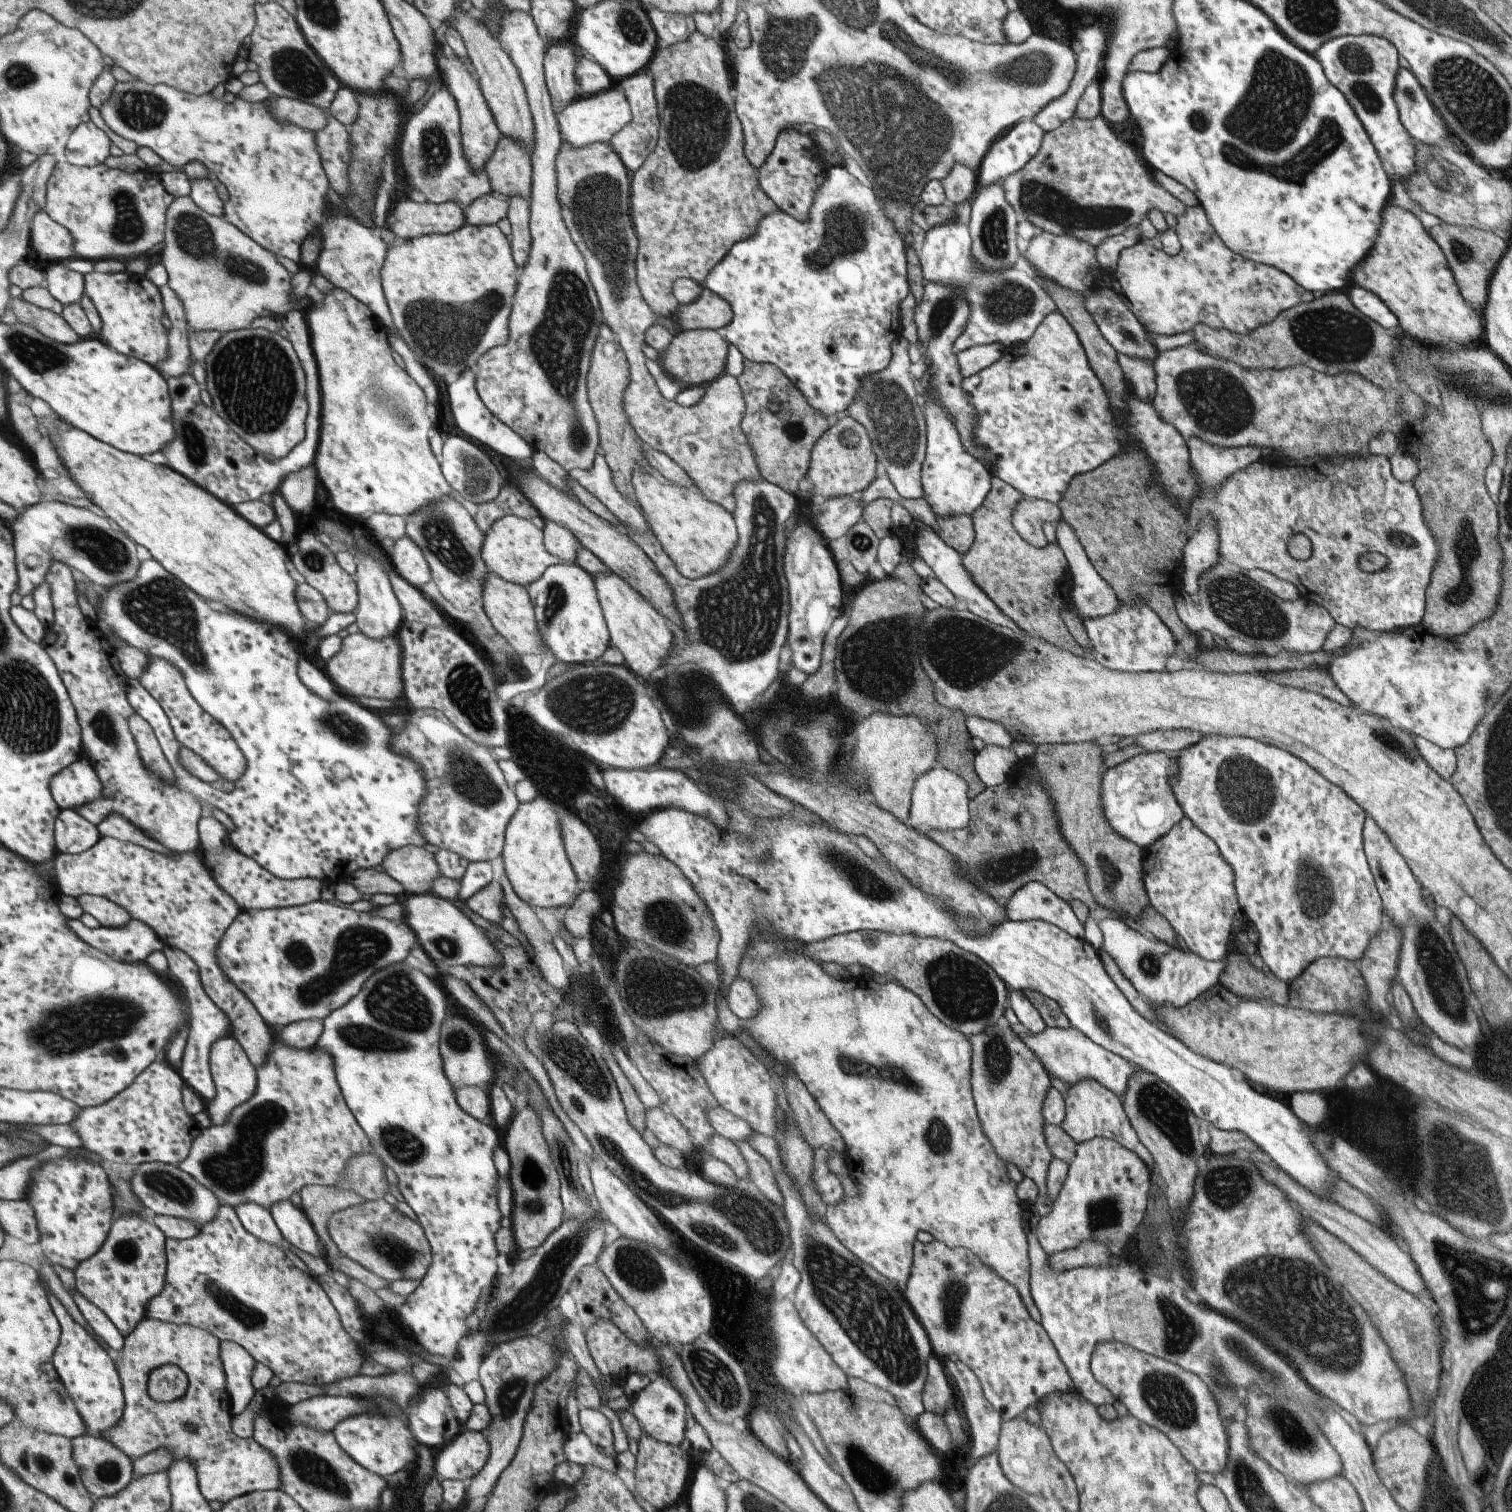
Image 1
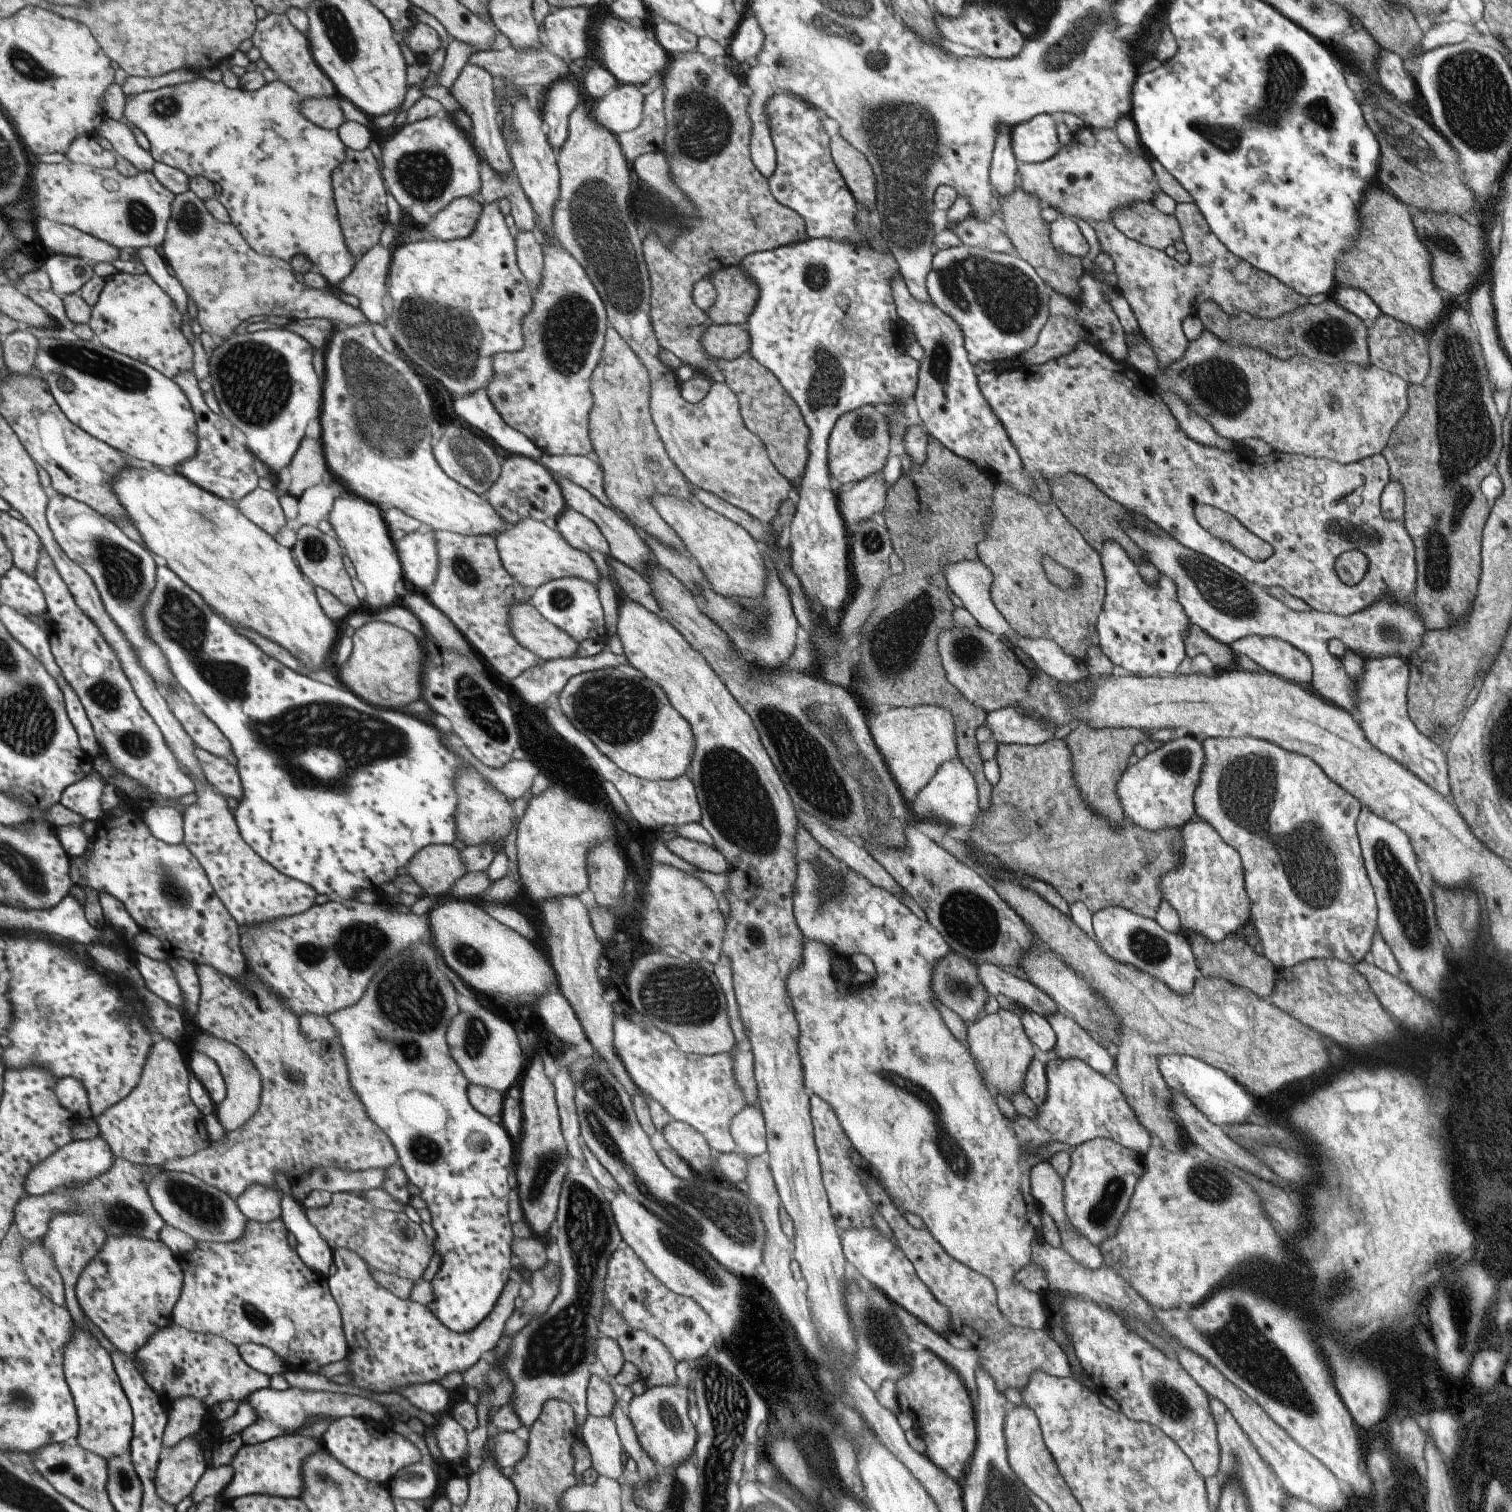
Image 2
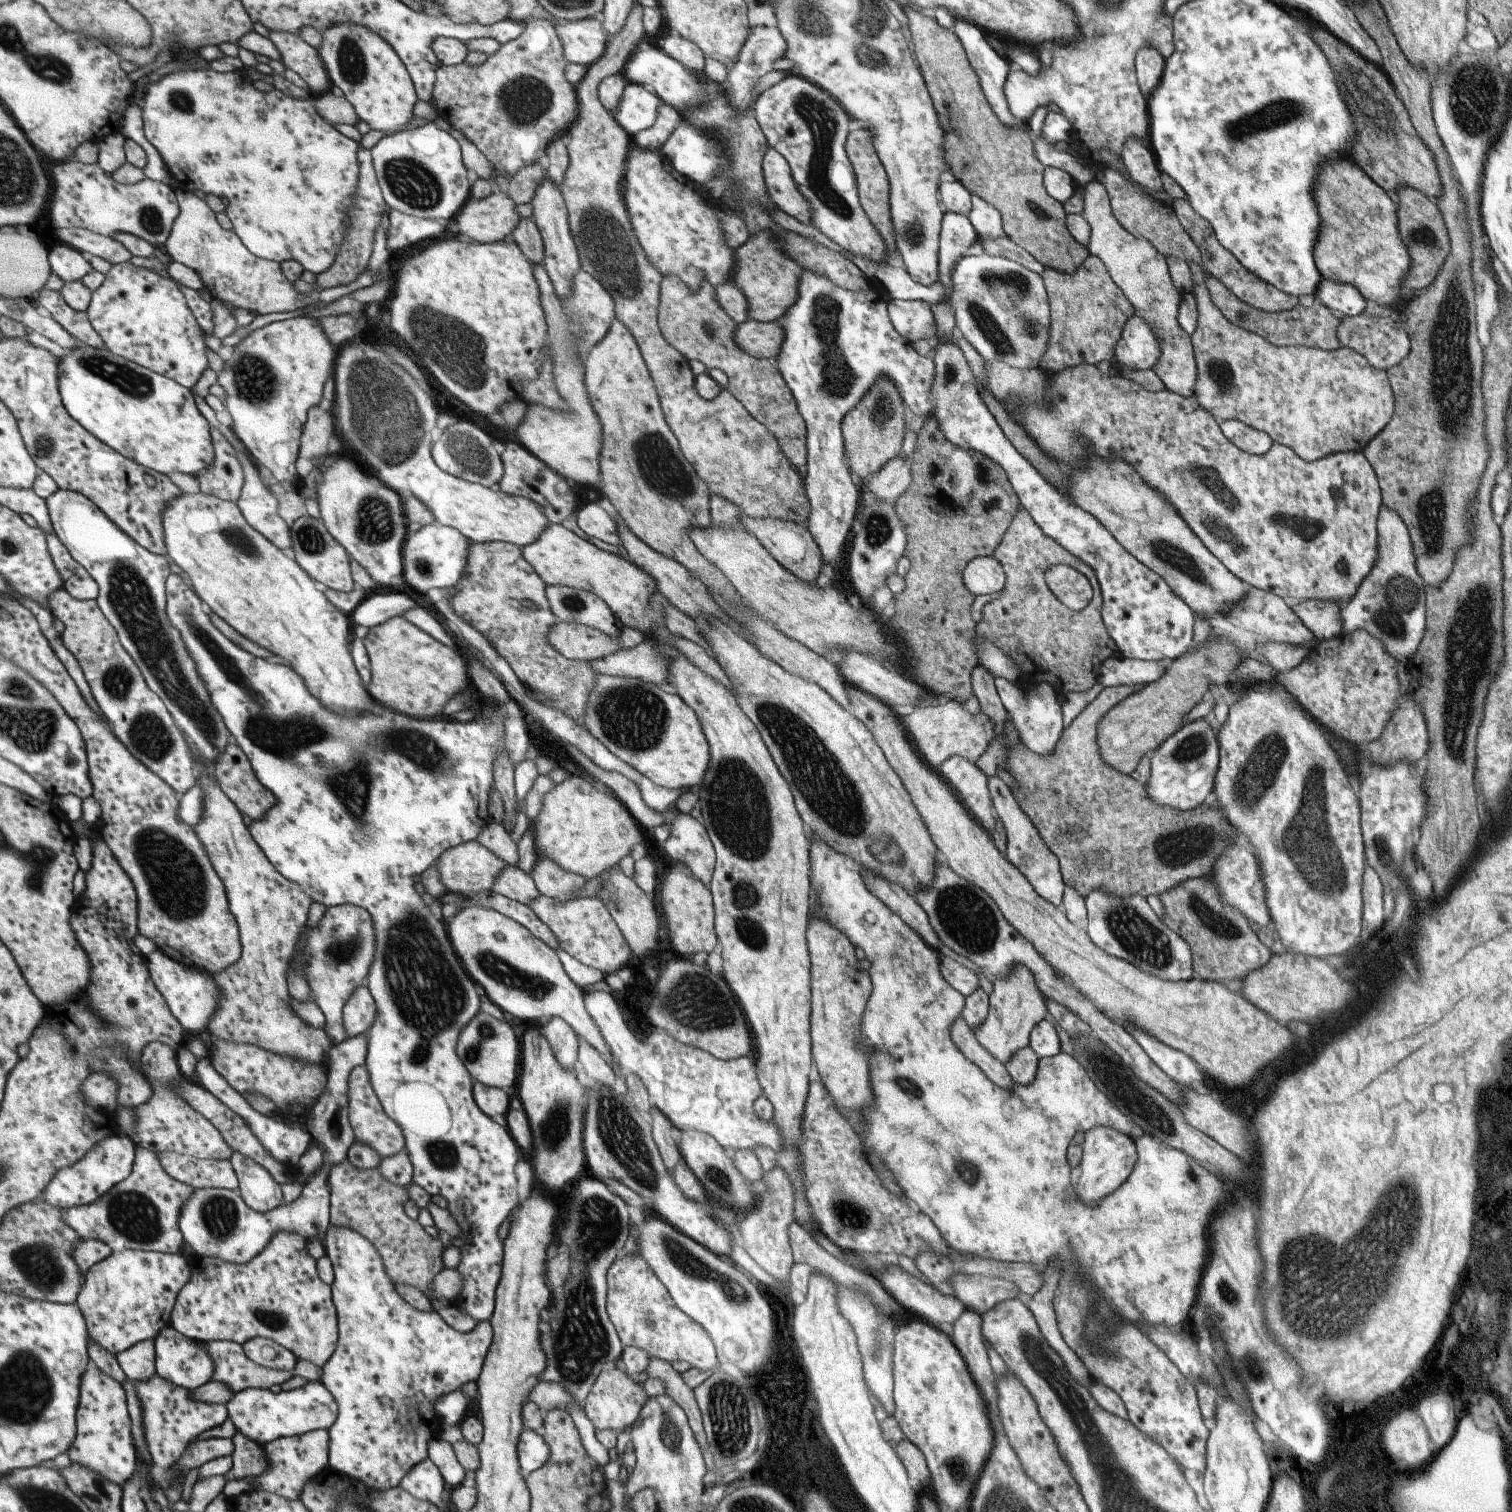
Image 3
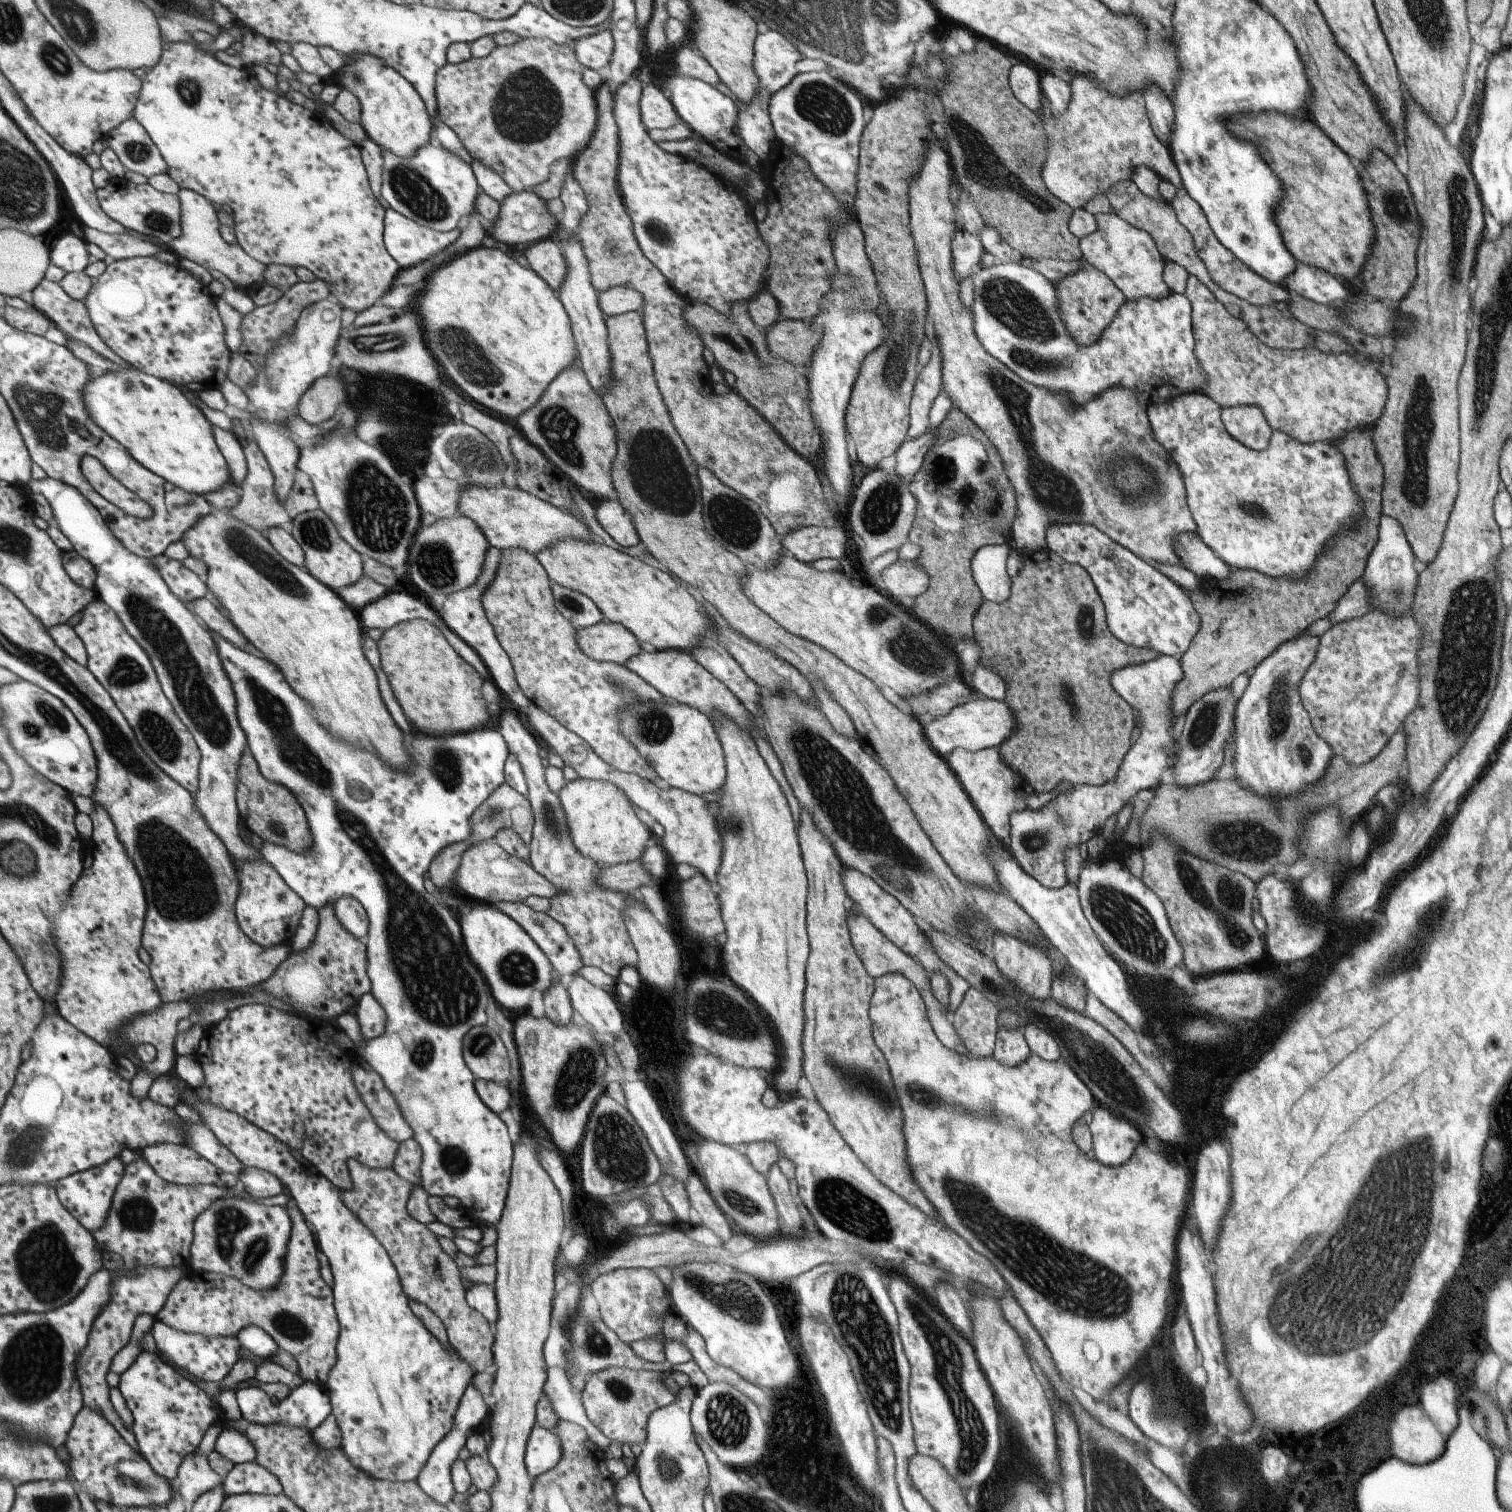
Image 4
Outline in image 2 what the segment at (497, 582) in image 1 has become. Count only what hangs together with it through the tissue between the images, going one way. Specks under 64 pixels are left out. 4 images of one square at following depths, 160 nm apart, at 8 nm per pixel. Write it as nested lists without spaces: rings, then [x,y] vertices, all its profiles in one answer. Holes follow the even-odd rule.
[[[531,604],[511,605],[508,625],[512,635],[543,661],[573,657],[577,644],[565,631],[552,625]]]

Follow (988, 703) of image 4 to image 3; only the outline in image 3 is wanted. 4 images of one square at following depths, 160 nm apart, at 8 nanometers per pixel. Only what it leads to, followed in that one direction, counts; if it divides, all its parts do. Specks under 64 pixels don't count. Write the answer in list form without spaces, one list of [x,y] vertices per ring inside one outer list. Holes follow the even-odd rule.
[[[949,701],[937,706],[919,706],[909,714],[899,717],[907,740],[915,748],[917,756],[933,770],[950,756],[965,757],[972,763],[983,754],[988,742],[995,738],[993,721],[983,711],[970,713],[957,701]]]

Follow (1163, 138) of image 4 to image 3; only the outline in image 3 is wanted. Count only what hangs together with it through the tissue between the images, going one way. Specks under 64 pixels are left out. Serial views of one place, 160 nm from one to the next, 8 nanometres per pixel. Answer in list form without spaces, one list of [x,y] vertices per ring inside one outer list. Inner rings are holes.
[[[1139,49],[1134,58],[1134,69],[1136,72],[1136,83],[1141,94],[1147,101],[1160,84],[1164,58],[1155,49]]]

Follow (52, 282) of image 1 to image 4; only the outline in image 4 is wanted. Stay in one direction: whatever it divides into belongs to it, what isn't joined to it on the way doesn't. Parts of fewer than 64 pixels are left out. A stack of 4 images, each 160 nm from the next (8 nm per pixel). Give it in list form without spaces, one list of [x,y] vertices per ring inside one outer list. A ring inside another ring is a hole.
[[[81,232],[59,234],[51,244],[52,263],[68,273],[83,272],[93,261]]]

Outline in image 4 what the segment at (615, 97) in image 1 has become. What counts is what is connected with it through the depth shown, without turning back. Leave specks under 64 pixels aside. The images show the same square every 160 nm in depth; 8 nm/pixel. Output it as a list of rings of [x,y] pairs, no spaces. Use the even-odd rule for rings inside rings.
[[[654,82],[644,84],[639,99],[641,124],[647,132],[652,129],[670,129],[680,118],[668,98],[661,93],[661,87]]]

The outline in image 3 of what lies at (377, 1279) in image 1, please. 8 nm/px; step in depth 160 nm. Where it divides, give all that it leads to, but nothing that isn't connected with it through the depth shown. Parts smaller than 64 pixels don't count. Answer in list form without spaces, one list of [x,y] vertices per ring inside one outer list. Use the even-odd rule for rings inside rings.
[[[349,1159],[342,1161],[338,1165],[333,1165],[330,1170],[330,1187],[332,1188],[332,1215],[330,1222],[336,1227],[349,1227],[360,1232],[366,1239],[369,1239],[381,1253],[384,1263],[388,1269],[389,1276],[397,1284],[396,1289],[402,1294],[404,1299],[412,1304],[416,1309],[423,1312],[437,1311],[453,1328],[462,1333],[470,1333],[477,1328],[481,1322],[478,1318],[473,1318],[470,1314],[462,1311],[454,1303],[435,1297],[432,1302],[427,1296],[434,1292],[434,1280],[441,1271],[445,1270],[443,1264],[443,1242],[438,1238],[433,1238],[427,1234],[427,1230],[408,1215],[405,1203],[410,1199],[410,1192],[407,1185],[395,1184],[392,1180],[386,1179],[382,1175],[381,1169],[360,1169]]]

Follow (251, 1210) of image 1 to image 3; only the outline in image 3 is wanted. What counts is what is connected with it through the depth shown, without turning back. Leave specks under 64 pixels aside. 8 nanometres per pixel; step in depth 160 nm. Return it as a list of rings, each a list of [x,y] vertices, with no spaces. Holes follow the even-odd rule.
[[[234,1151],[232,1165],[240,1179],[245,1202],[256,1211],[270,1211],[285,1202],[284,1186],[262,1164]]]

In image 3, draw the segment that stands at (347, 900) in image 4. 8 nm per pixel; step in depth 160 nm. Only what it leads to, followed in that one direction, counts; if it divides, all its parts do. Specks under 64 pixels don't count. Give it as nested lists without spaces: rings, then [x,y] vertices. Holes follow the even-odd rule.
[[[347,903],[328,908],[326,915],[314,929],[310,931],[303,930],[301,940],[298,942],[296,950],[305,949],[310,954],[310,965],[305,970],[312,986],[312,1000],[315,1000],[319,1008],[326,1014],[327,1024],[325,1030],[333,1038],[335,1044],[351,1038],[347,1036],[344,1025],[344,1006],[352,998],[352,994],[361,985],[366,984],[377,952],[376,932],[377,930],[368,909],[363,908],[361,905]]]

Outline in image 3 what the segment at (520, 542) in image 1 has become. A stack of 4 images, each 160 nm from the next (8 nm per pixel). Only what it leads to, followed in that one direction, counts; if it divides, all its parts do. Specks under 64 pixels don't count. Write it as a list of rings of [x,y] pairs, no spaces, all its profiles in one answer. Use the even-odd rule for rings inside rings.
[[[551,523],[529,546],[521,547],[523,557],[537,576],[548,585],[571,587],[592,592],[608,607],[615,620],[625,628],[649,633],[659,625],[664,626],[663,617],[654,609],[659,605],[661,594],[655,579],[638,566],[619,555],[613,555],[593,545],[590,541],[576,536],[562,525]]]

